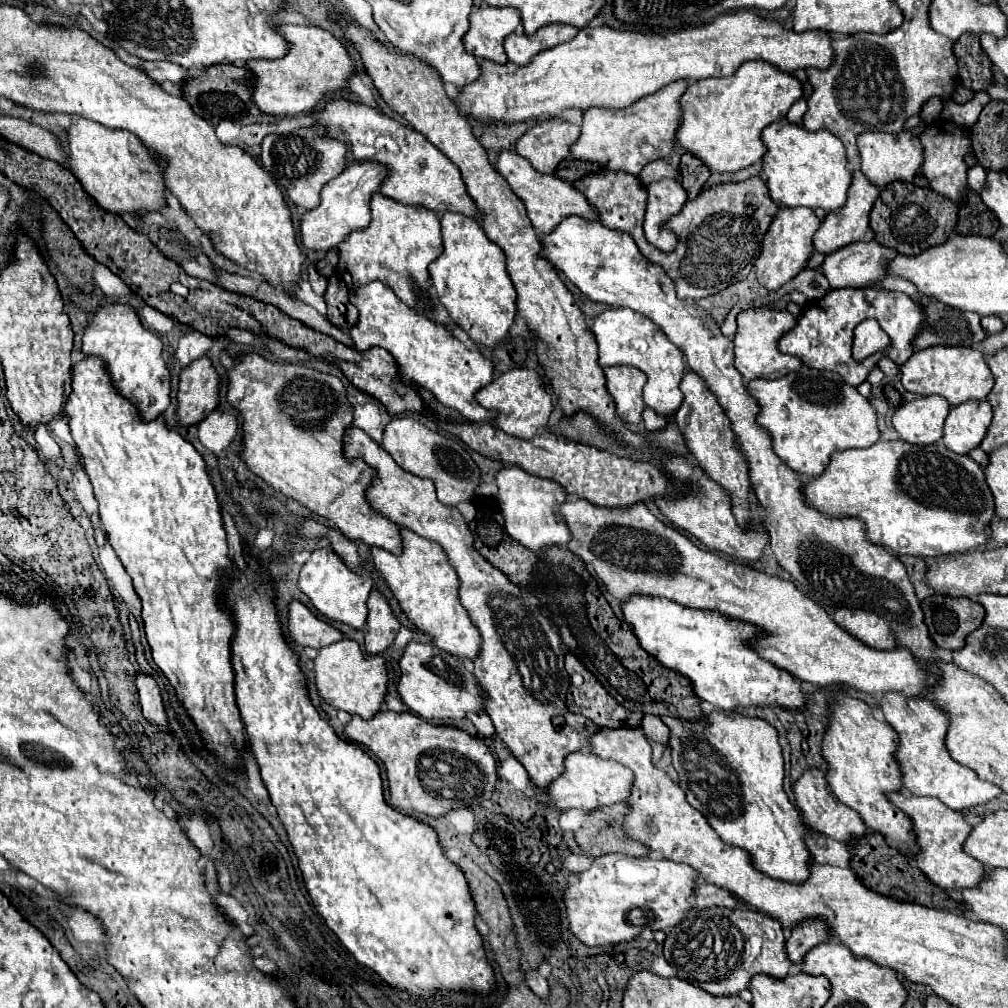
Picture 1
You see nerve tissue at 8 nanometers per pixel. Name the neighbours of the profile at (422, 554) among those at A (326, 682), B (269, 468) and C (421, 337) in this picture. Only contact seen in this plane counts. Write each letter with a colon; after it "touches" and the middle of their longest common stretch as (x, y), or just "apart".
A: apart
B: touches (387, 549)
C: apart

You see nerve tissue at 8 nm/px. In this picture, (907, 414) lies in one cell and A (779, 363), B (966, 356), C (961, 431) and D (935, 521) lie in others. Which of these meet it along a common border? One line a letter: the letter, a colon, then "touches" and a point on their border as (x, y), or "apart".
A: apart
B: touches (938, 395)
C: touches (944, 422)
D: touches (917, 443)

